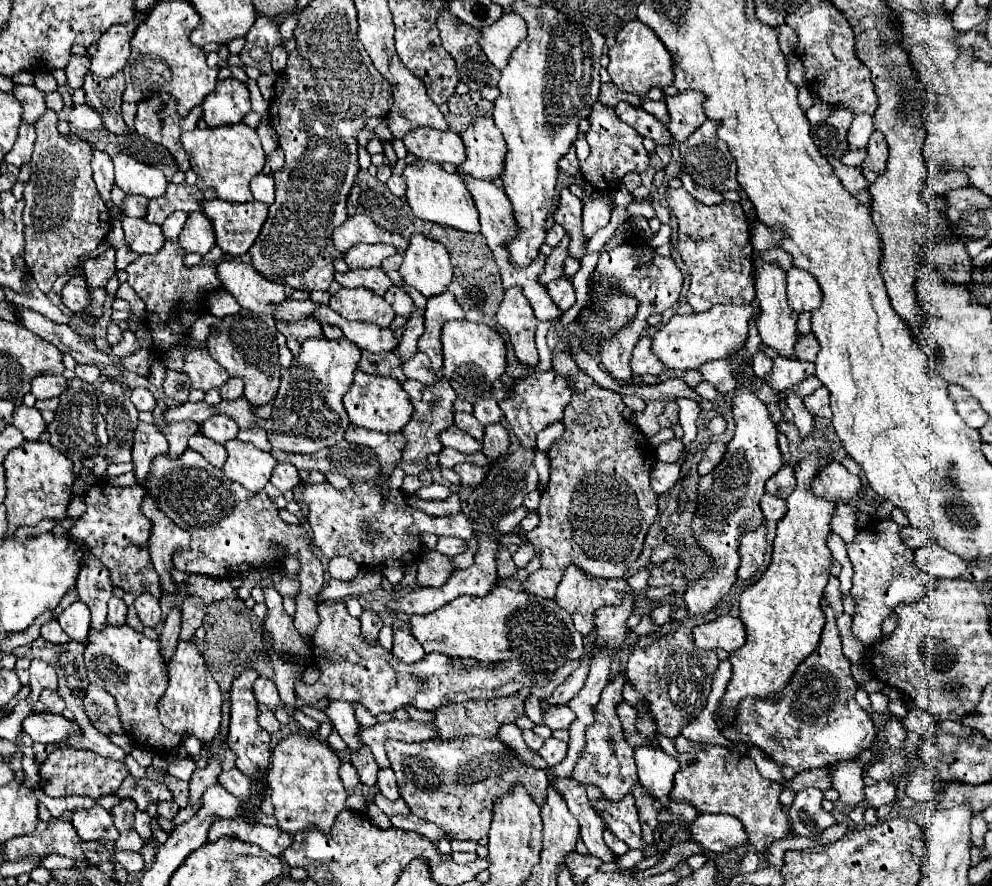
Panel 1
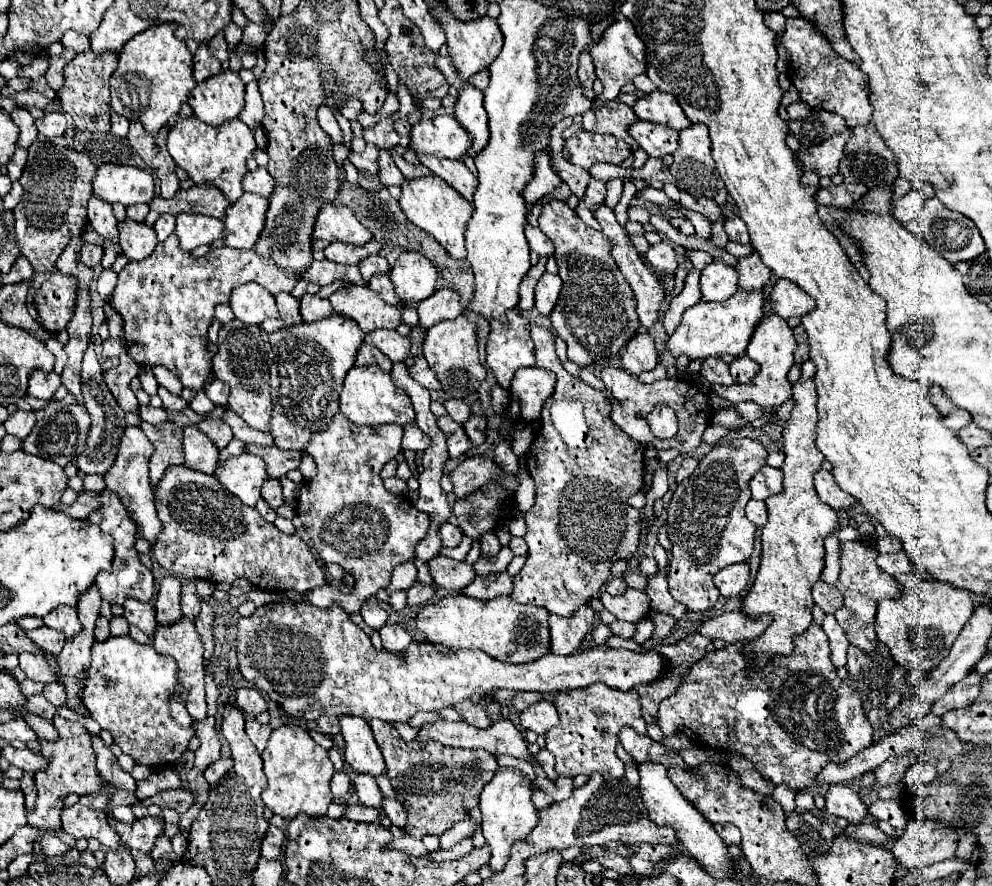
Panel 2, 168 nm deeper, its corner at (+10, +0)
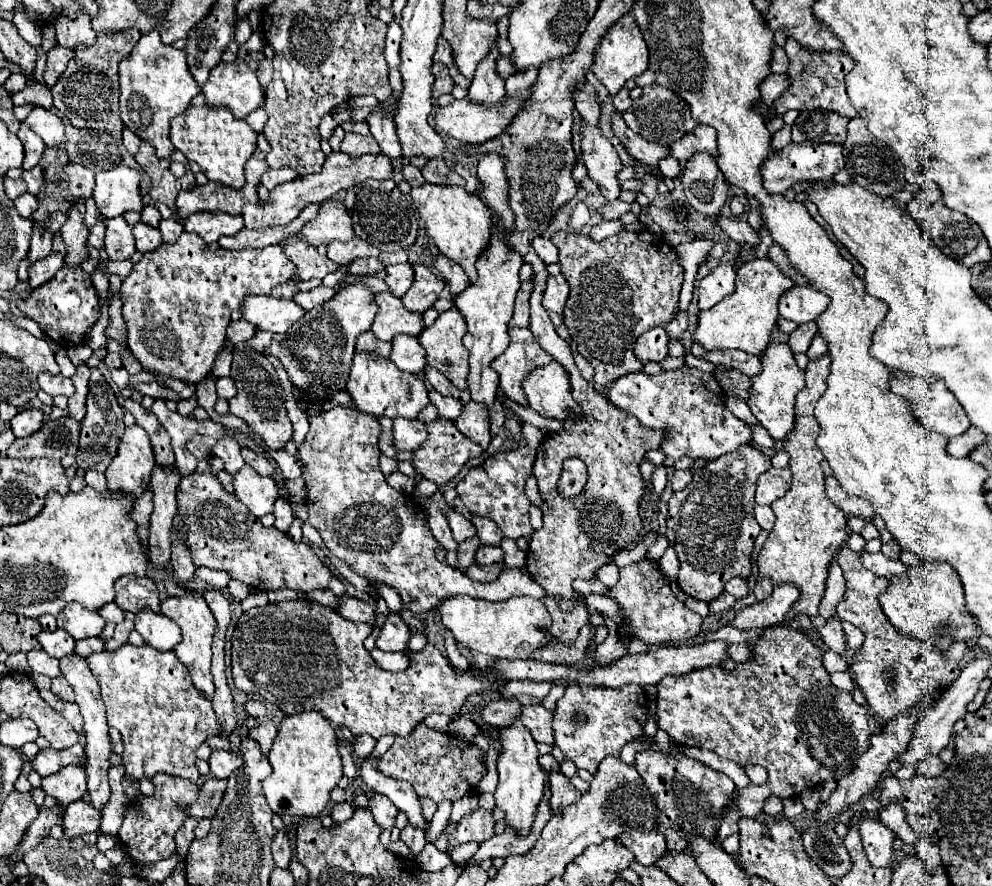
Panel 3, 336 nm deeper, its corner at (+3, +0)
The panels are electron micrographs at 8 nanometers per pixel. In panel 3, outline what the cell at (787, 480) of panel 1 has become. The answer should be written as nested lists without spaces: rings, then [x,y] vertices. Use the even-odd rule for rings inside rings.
[[[770,468],[766,470],[756,486],[756,502],[758,504],[772,504],[780,496],[784,496],[790,488],[792,474],[788,468]]]

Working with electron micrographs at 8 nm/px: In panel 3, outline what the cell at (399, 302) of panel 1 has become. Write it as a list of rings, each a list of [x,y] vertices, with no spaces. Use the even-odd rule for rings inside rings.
[[[394,264],[394,266],[386,266],[386,272],[388,272],[388,278],[386,278],[386,284],[390,286],[392,294],[402,298],[408,288],[412,286],[414,282],[414,270],[412,270],[412,264]]]

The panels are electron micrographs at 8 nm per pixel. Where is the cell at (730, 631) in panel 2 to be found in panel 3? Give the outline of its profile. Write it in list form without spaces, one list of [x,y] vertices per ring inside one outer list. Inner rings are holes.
[[[778,584],[774,586],[774,592],[752,606],[742,608],[736,614],[736,620],[730,622],[730,626],[750,630],[750,628],[766,628],[766,626],[778,626],[790,612],[790,608],[800,598],[800,590],[794,584]]]

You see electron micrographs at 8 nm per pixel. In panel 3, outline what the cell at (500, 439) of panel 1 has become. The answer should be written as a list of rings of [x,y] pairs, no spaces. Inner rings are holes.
[[[472,400],[468,404],[464,404],[464,410],[454,420],[454,424],[472,442],[480,444],[482,448],[488,448],[488,444],[490,444],[490,418],[488,418],[488,408],[484,404],[478,404]]]

